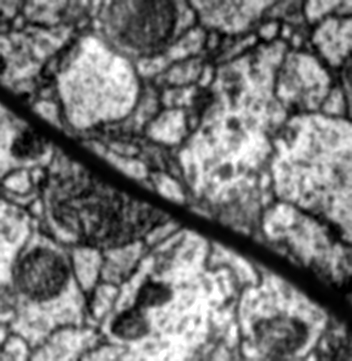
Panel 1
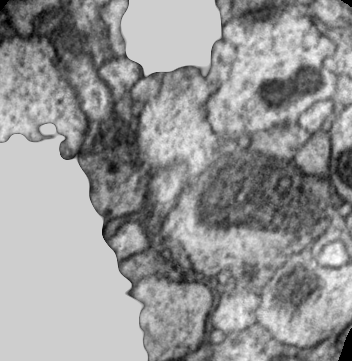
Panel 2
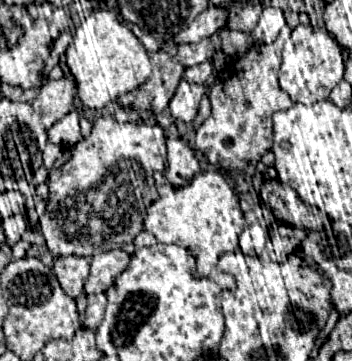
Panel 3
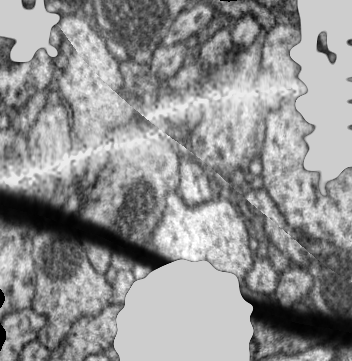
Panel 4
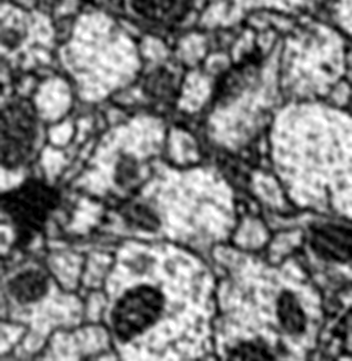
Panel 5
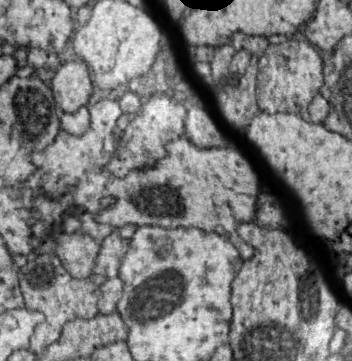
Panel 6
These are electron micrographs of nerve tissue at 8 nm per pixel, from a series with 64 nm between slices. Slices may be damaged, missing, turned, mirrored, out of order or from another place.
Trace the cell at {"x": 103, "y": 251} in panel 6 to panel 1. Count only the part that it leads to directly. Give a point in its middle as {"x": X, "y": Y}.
{"x": 118, "y": 262}

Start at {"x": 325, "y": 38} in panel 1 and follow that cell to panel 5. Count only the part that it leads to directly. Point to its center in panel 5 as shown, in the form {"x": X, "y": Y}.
{"x": 351, "y": 10}

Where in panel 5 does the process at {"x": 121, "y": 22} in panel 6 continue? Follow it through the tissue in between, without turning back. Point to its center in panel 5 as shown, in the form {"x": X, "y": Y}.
{"x": 103, "y": 58}

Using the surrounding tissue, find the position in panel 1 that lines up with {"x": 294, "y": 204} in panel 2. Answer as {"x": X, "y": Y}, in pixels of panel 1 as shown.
{"x": 78, "y": 205}

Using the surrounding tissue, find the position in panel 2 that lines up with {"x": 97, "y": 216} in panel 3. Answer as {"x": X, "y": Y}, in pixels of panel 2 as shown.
{"x": 262, "y": 194}

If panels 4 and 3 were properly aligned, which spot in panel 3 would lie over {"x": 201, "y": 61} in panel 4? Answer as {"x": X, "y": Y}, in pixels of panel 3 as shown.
{"x": 224, "y": 56}

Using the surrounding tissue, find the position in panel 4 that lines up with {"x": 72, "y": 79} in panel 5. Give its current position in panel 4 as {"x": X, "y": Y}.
{"x": 69, "y": 107}

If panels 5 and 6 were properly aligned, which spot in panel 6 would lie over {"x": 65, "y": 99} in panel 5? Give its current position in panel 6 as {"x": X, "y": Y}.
{"x": 83, "y": 88}

